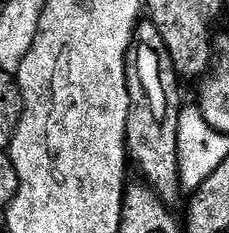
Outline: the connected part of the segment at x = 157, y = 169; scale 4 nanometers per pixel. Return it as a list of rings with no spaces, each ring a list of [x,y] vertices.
[[[151,22],[137,24],[128,73],[132,109],[126,122],[126,147],[131,163],[136,163],[137,170],[144,175],[141,176],[143,183],[167,206],[174,206],[182,197],[178,170],[178,118],[182,107],[179,86],[166,42],[162,42],[162,34],[158,34],[158,26]]]

